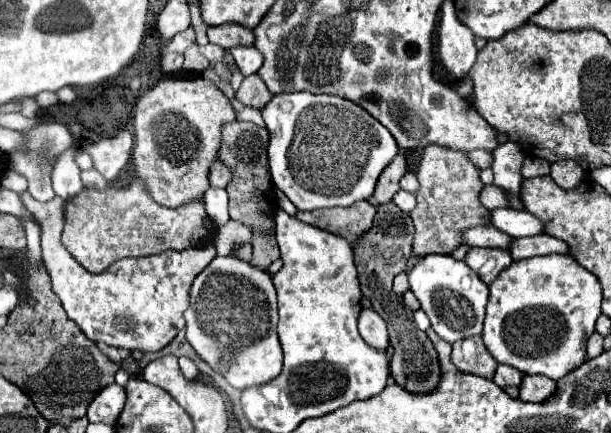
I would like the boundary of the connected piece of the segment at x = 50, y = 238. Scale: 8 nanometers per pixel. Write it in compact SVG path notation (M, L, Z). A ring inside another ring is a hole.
M23 192L21 202L25 208L39 220L41 224L41 250L43 250L43 262L45 268L51 276L53 282L53 292L59 296L67 316L85 332L85 336L93 342L103 342L115 348L125 348L125 350L141 350L141 352L159 352L165 348L181 328L185 328L183 312L189 304L189 290L197 274L201 274L209 262L215 258L215 246L209 244L205 248L187 248L187 250L167 250L155 256L145 256L145 258L123 258L111 264L101 274L89 274L87 270L81 268L81 264L71 258L71 254L63 248L61 244L61 230L63 230L63 206L65 200L59 200L55 196L51 202L35 202L27 192Z

